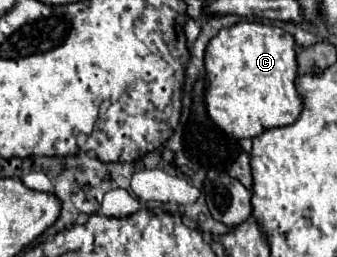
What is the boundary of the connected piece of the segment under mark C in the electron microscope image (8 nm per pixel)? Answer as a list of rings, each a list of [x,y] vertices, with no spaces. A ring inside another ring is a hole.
[[[242,21],[218,31],[218,35],[210,39],[204,57],[206,113],[214,121],[214,125],[234,139],[248,139],[260,135],[262,129],[294,123],[294,119],[298,119],[298,111],[302,111],[302,101],[298,99],[298,91],[294,91],[294,75],[298,73],[294,67],[294,55],[294,37],[274,25]]]

